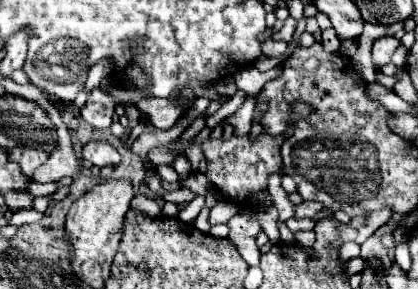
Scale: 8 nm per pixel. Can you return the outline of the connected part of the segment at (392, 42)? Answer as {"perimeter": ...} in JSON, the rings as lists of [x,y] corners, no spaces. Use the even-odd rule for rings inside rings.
{"perimeter":[[[382,36],[375,40],[372,47],[372,61],[374,67],[381,69],[391,61],[394,50],[400,46],[400,40],[394,36]]]}

